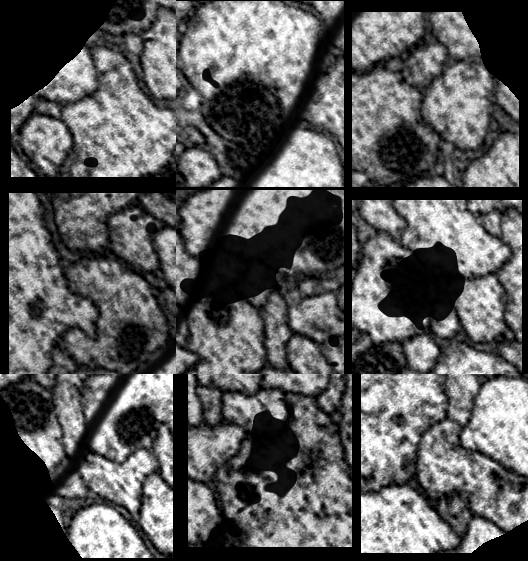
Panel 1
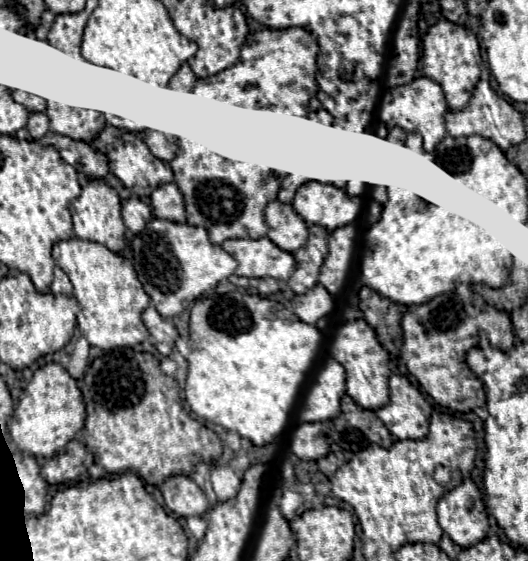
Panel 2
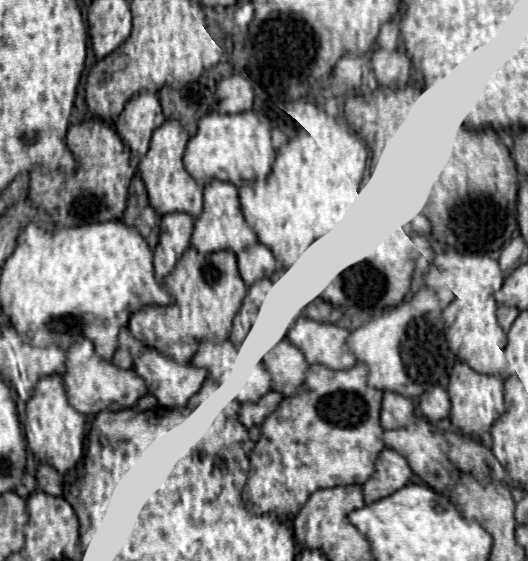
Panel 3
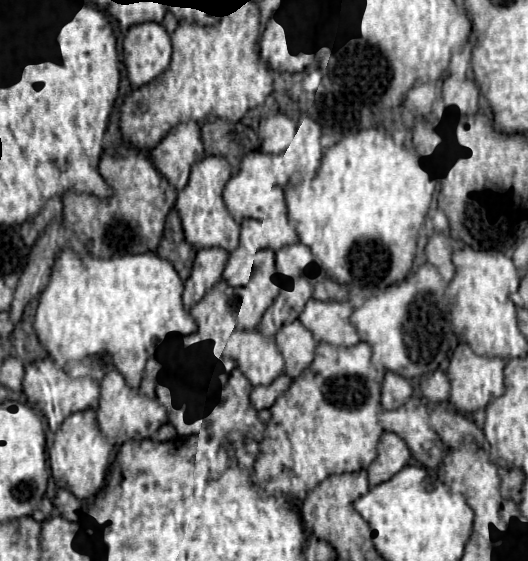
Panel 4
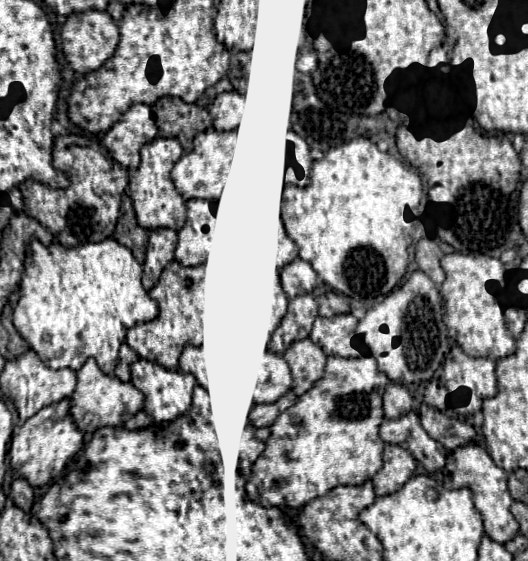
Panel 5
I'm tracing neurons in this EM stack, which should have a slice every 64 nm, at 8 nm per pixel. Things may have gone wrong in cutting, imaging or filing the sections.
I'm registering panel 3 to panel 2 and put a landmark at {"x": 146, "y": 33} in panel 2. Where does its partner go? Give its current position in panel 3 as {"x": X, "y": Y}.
{"x": 409, "y": 545}

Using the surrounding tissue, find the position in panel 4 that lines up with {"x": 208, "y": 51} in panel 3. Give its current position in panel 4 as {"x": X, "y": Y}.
{"x": 253, "y": 94}

